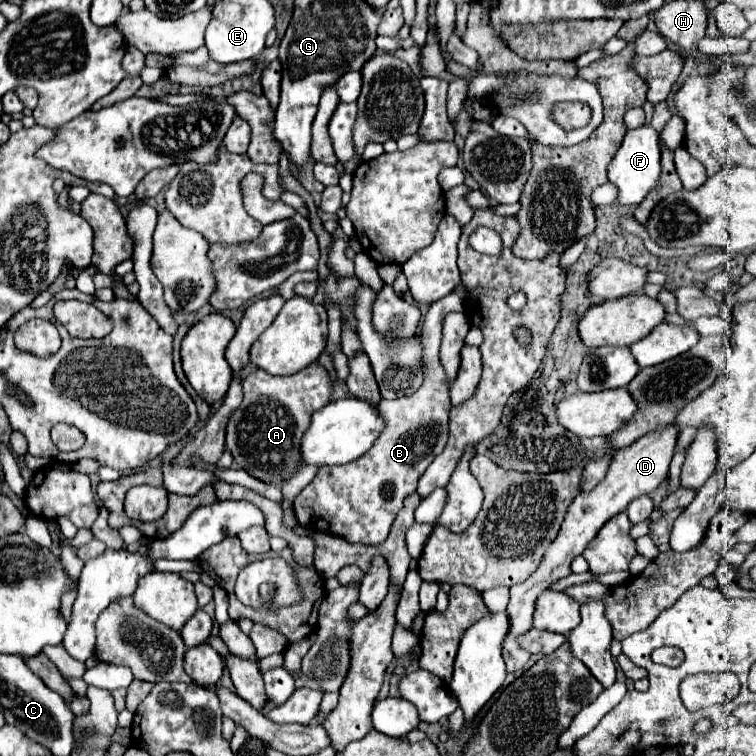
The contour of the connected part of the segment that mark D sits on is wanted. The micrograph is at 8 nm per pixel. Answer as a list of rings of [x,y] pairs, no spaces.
[[[667,425],[665,429],[647,433],[645,437],[637,439],[633,445],[621,449],[621,453],[617,453],[617,457],[613,457],[609,471],[603,477],[601,485],[597,485],[597,489],[593,489],[589,493],[579,493],[571,501],[565,521],[561,525],[561,531],[559,531],[557,539],[545,551],[537,571],[525,583],[511,587],[511,601],[507,607],[509,633],[503,641],[503,659],[505,659],[507,671],[519,671],[529,661],[529,651],[519,647],[517,639],[533,627],[533,611],[535,611],[537,597],[543,591],[547,591],[555,581],[559,581],[571,573],[571,561],[585,551],[589,541],[597,535],[601,525],[605,525],[605,521],[609,521],[609,517],[625,511],[633,499],[637,499],[641,495],[649,495],[655,487],[659,487],[667,479],[669,463],[675,453],[677,435],[679,435],[679,429],[675,425]]]

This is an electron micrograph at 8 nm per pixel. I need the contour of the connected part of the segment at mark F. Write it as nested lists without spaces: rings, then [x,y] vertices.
[[[641,125],[637,129],[627,129],[619,151],[615,153],[609,169],[609,181],[619,187],[619,201],[623,205],[639,205],[649,191],[653,191],[659,183],[661,175],[661,149],[657,131],[651,125]]]

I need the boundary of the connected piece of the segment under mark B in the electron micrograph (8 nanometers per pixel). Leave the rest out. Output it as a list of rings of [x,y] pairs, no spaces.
[[[459,285],[453,293],[429,307],[421,327],[421,337],[425,337],[425,361],[429,361],[421,389],[409,397],[395,401],[383,399],[379,403],[381,415],[387,419],[387,427],[369,453],[361,455],[349,465],[323,465],[319,469],[315,479],[295,497],[293,503],[297,521],[301,525],[329,531],[349,543],[379,545],[387,539],[395,515],[403,507],[403,499],[417,489],[419,477],[445,449],[449,439],[449,411],[453,405],[449,399],[447,375],[439,363],[441,317],[451,311],[463,311],[465,297],[465,287]]]

